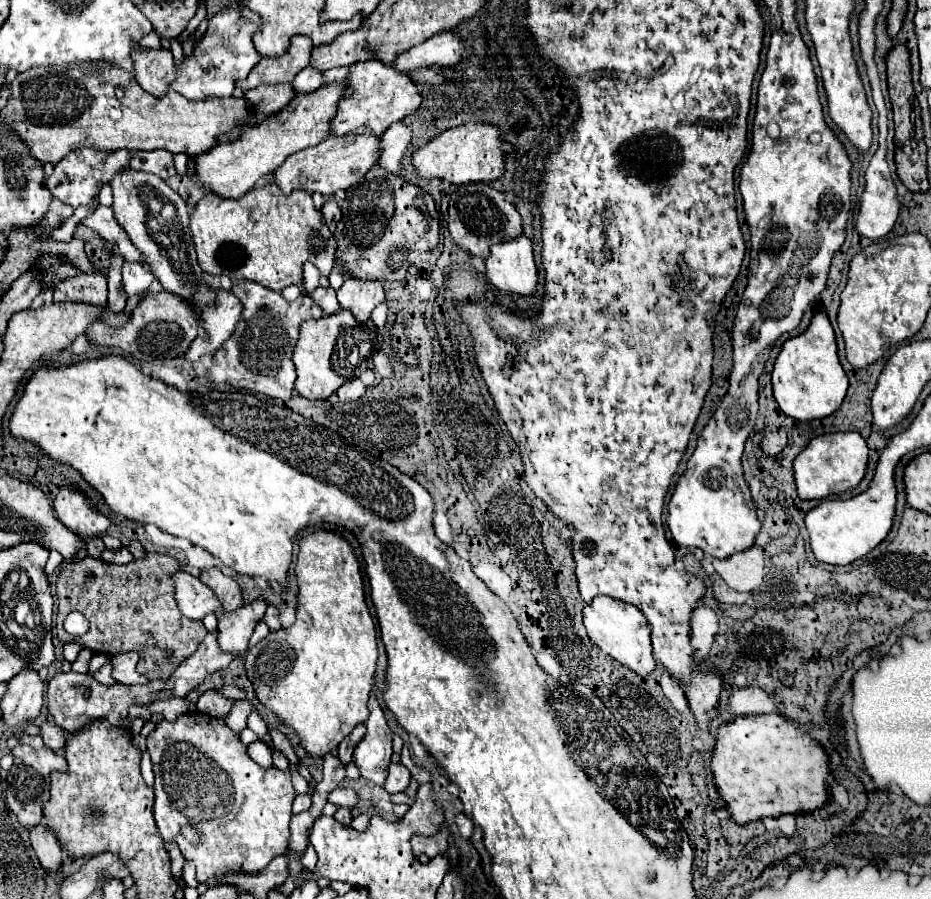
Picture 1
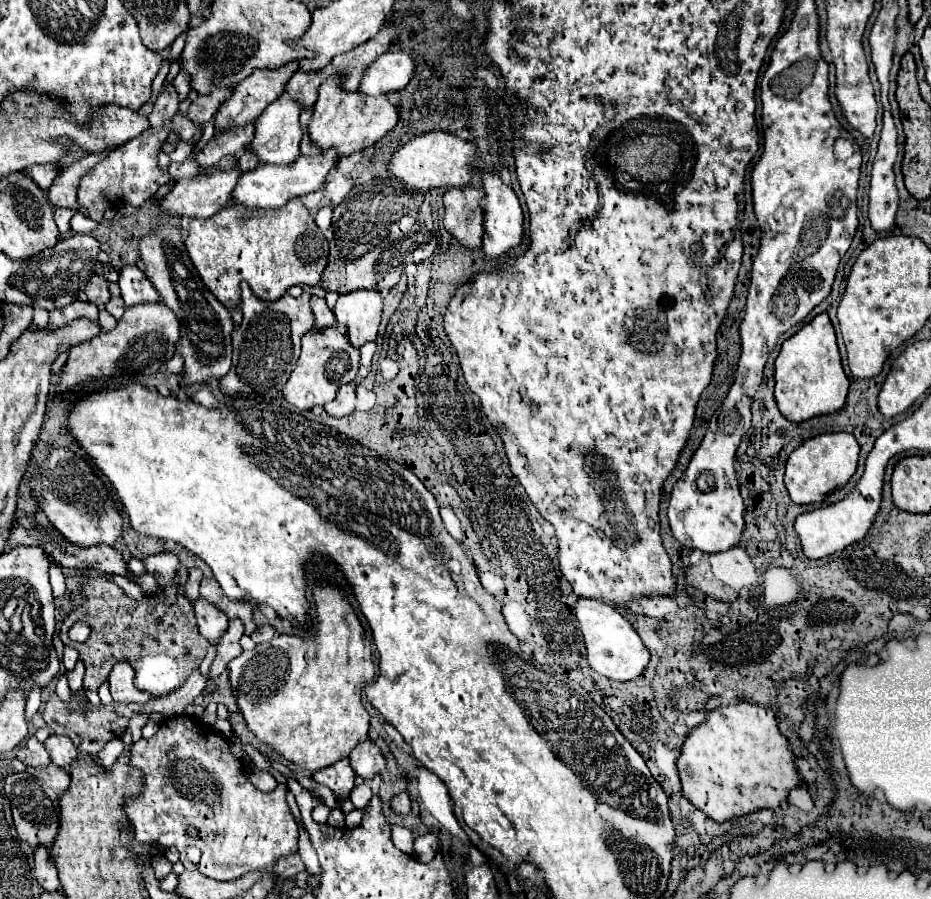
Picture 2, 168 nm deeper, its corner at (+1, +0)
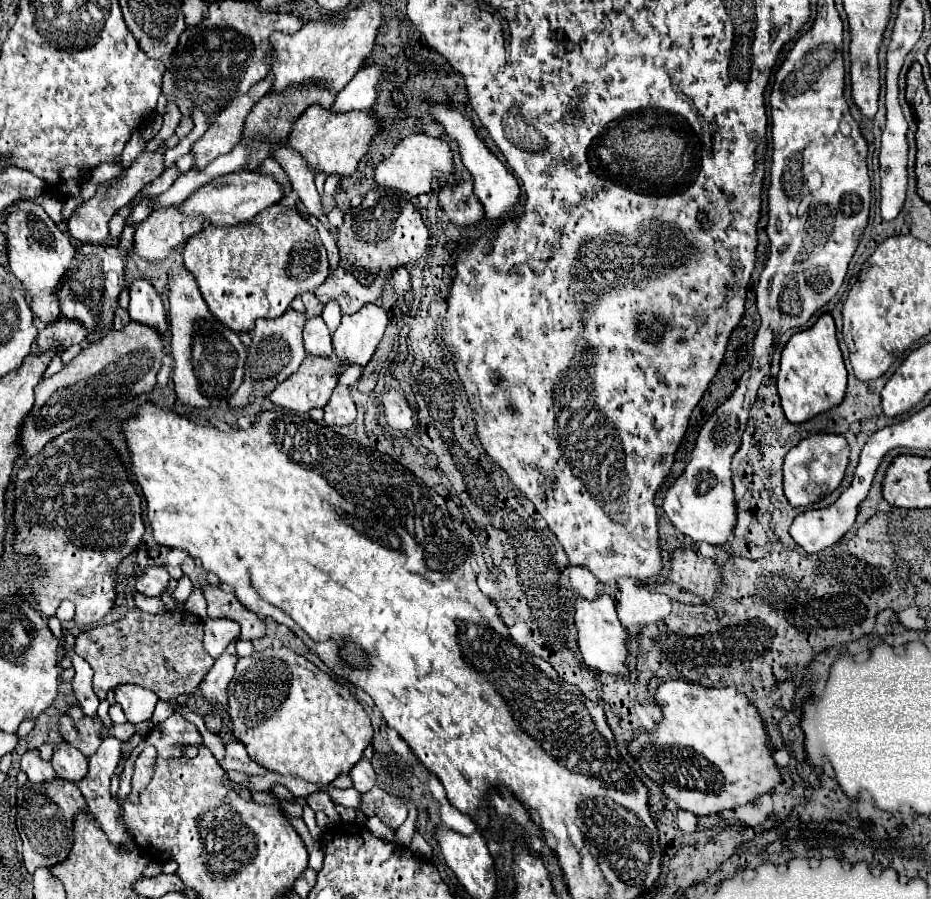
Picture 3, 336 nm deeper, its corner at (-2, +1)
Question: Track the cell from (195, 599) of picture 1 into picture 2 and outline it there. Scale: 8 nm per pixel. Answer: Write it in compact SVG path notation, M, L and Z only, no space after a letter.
M198 598L194 604L196 610L196 620L198 620L198 628L200 634L212 642L214 646L218 646L218 640L222 638L222 634L228 628L228 618L224 616L224 612L220 612L218 608L214 608L208 600Z

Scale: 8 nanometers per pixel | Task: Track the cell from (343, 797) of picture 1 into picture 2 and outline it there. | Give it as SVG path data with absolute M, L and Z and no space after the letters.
M366 784L356 786L356 788L350 792L350 800L354 802L356 808L366 808L366 806L370 804L370 798L372 798L372 796L374 796L374 794L372 794L370 786L366 786Z

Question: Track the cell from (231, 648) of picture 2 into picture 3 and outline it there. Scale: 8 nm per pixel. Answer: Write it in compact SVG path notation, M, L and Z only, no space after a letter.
M235 641L229 643L229 647L223 651L219 659L215 659L215 665L209 669L205 679L201 681L199 689L209 701L217 701L221 705L227 705L227 683L231 681L235 673L237 653L235 653Z

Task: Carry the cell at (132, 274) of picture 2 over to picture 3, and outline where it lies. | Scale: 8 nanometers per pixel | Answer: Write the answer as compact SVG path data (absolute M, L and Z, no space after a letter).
M133 279L129 285L129 315L133 321L157 327L157 331L167 331L167 315L161 295L155 291L151 281Z

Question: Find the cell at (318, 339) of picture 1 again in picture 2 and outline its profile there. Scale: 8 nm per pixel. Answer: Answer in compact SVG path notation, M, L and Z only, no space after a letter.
M330 326L324 328L322 332L308 332L302 338L302 354L296 362L296 368L292 370L288 382L282 388L284 398L298 410L324 406L326 402L336 398L336 392L342 384L348 384L356 378L358 358L360 358L360 350L348 344L344 326Z

